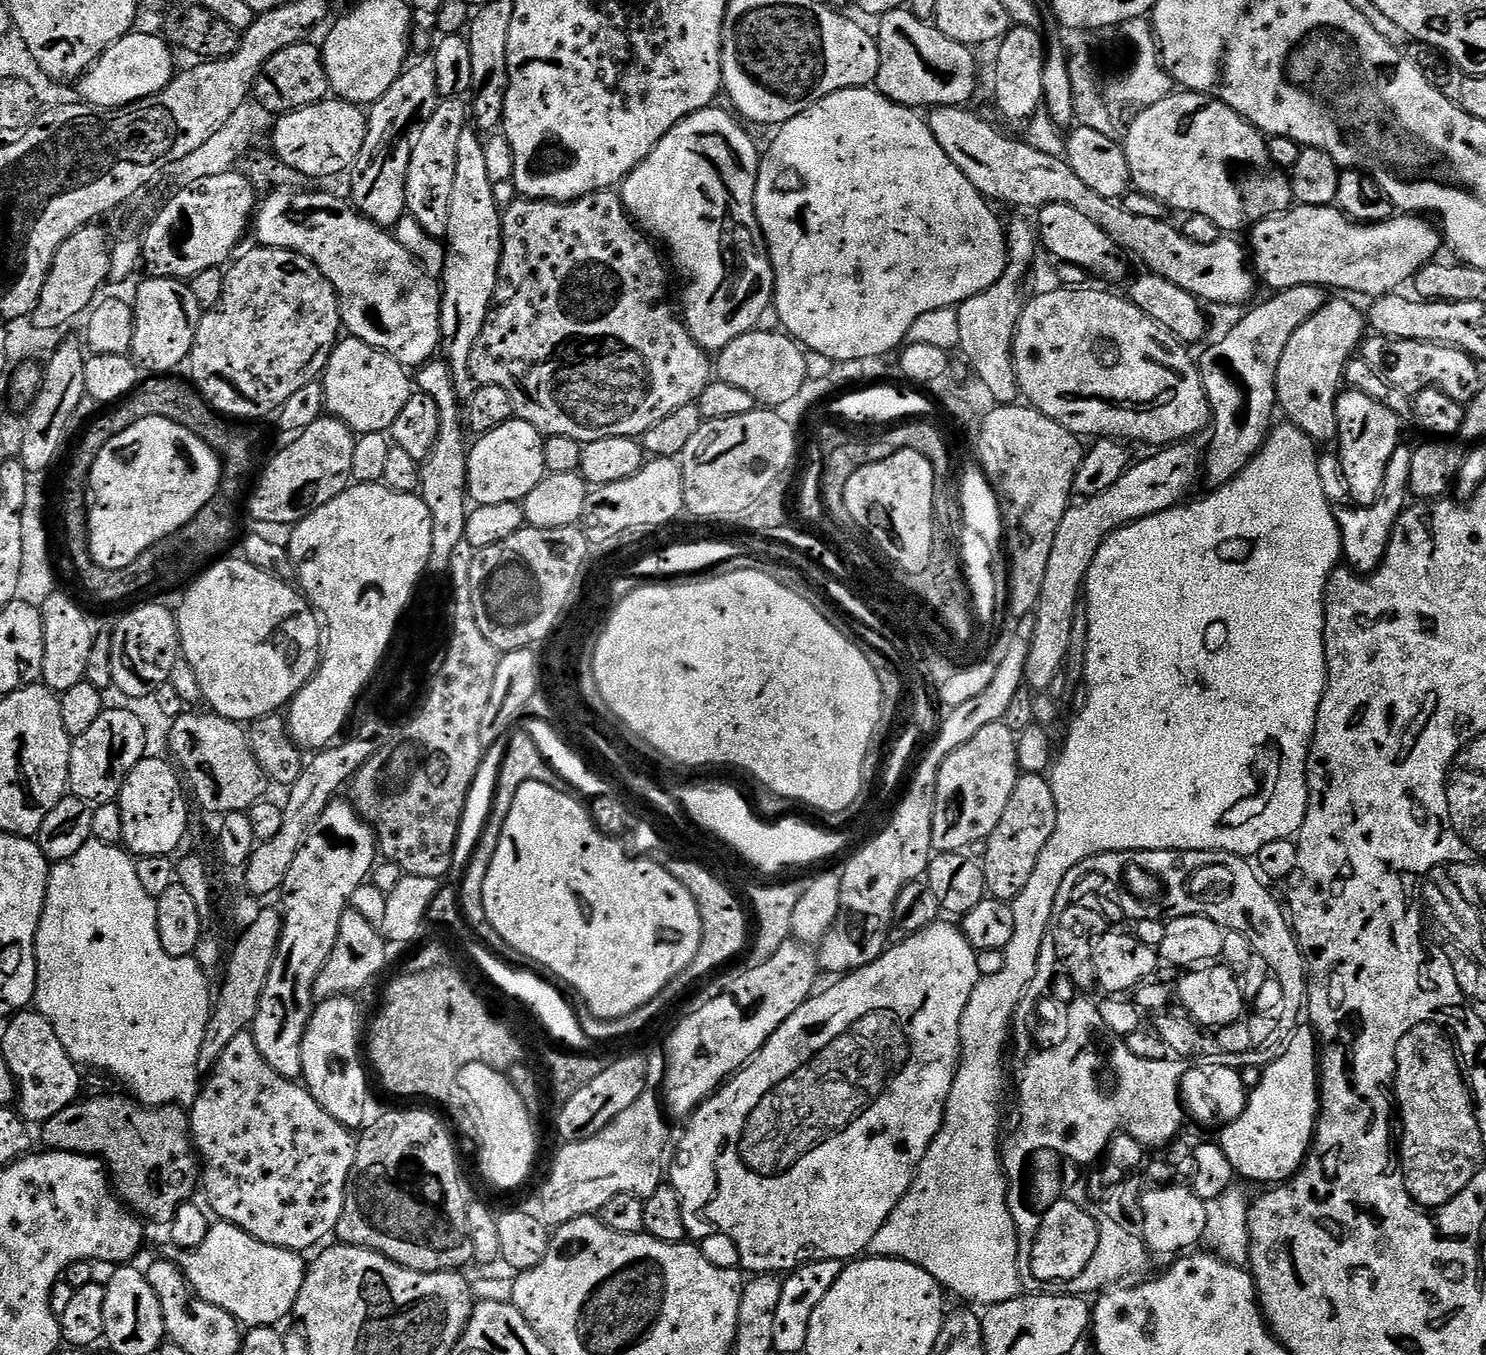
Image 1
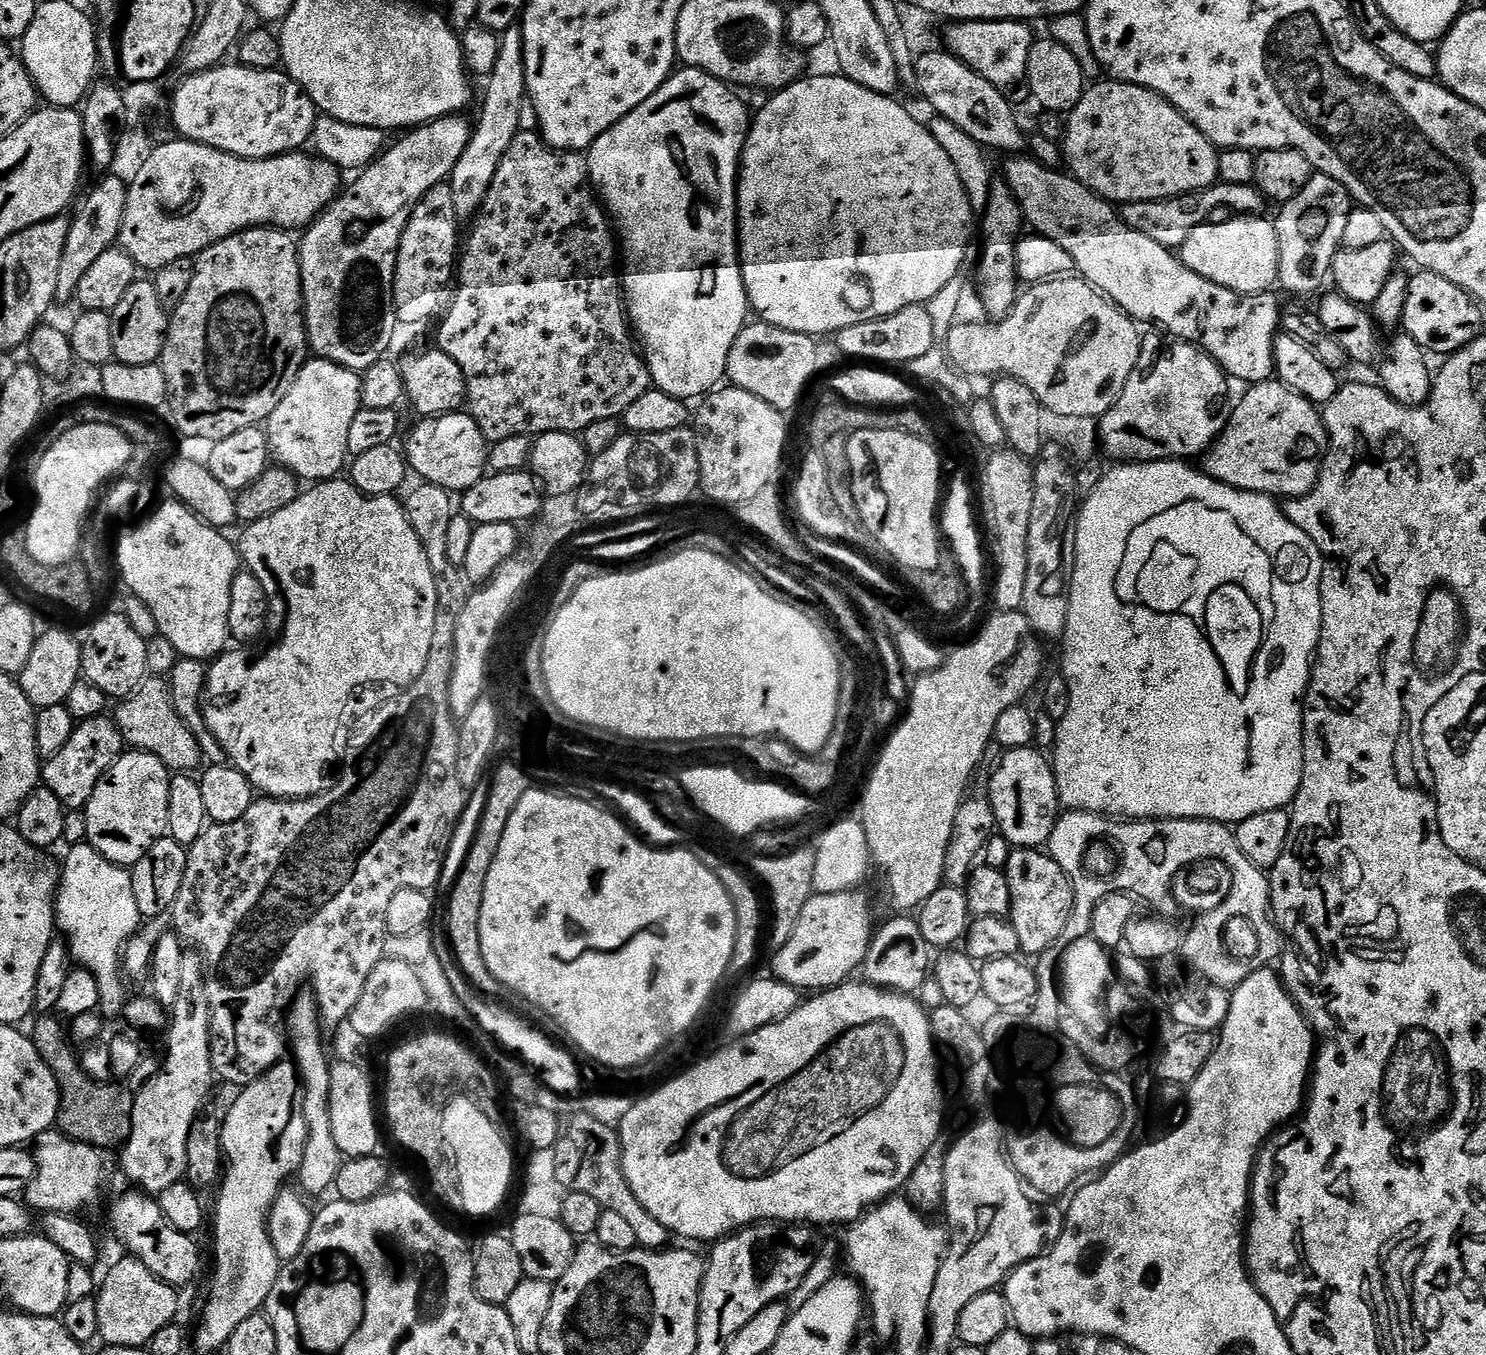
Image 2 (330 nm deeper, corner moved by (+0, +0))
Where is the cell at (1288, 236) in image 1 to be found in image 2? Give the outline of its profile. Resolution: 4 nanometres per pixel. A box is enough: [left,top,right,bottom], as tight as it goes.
[1179,215,1280,295]

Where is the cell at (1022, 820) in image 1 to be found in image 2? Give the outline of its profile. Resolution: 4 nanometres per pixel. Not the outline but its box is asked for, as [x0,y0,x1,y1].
[1004,849,1074,955]

